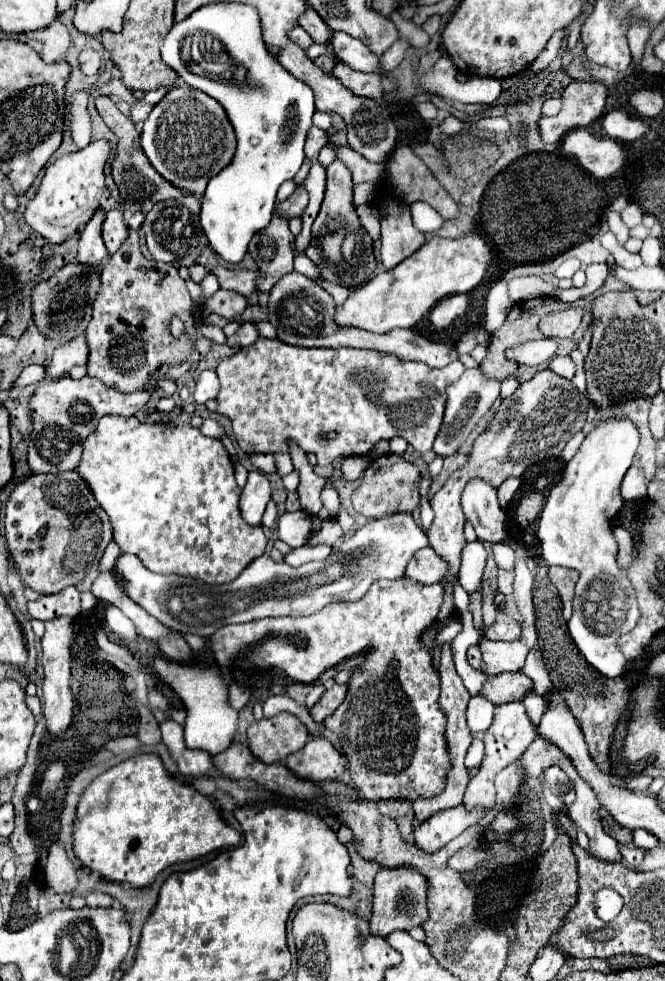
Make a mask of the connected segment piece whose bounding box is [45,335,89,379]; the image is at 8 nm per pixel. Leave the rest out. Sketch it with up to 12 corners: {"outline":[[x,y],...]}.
{"outline":[[85,337],[53,353],[47,377],[61,379],[75,365],[85,365],[89,351]]}

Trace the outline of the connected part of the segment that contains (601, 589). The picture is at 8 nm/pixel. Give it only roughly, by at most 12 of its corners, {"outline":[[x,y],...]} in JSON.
{"outline":[[639,429],[585,435],[537,519],[541,558],[579,571],[569,633],[605,677],[641,619],[609,521]]}

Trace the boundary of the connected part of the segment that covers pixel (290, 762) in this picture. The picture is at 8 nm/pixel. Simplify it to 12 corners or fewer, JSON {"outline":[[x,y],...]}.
{"outline":[[311,739],[285,765],[315,785],[343,775],[347,759]]}

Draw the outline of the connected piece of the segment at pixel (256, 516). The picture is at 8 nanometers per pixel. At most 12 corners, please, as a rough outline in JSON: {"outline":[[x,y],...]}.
{"outline":[[249,471],[239,499],[243,521],[259,527],[271,489],[261,471]]}

